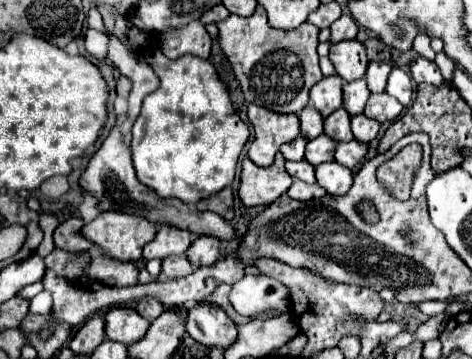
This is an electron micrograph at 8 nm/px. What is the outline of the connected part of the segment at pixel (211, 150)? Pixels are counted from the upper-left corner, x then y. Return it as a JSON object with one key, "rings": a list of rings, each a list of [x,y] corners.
{"rings":[[[155,48],[145,54],[145,60],[157,72],[161,86],[157,92],[145,98],[141,114],[137,116],[131,130],[131,152],[137,178],[141,180],[141,184],[161,194],[161,198],[179,198],[185,204],[197,204],[201,198],[215,194],[215,190],[231,186],[239,154],[245,142],[249,140],[249,128],[235,114],[229,100],[229,92],[219,80],[211,62],[201,62],[201,58],[189,58],[189,54],[185,58],[179,58],[177,62],[169,62],[169,58],[165,58]]]}

